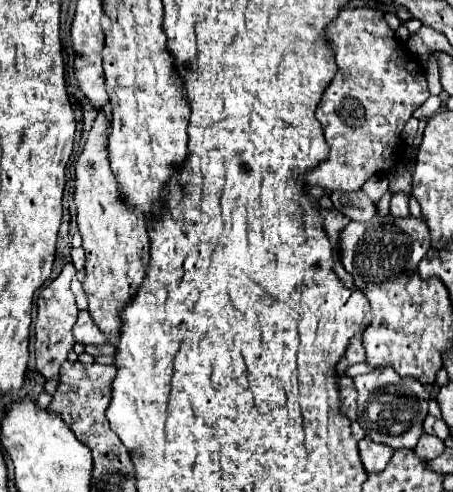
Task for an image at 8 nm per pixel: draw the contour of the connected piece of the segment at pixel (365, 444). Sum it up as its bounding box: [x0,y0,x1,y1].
[359,437,393,473]

